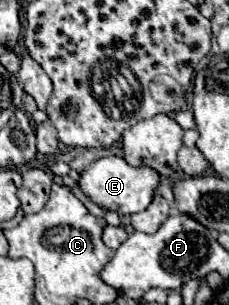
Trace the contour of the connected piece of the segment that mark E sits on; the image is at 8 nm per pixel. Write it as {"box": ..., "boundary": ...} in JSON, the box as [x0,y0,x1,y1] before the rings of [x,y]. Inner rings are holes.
{"box":[78,155,160,215],"boundary":[[[110,155],[104,159],[94,161],[80,177],[78,185],[82,187],[82,191],[102,209],[114,209],[120,215],[132,215],[132,213],[140,213],[144,211],[158,185],[160,185],[160,175],[156,173],[156,169],[148,169],[148,167],[132,167],[124,161],[124,157],[118,155]]]}

